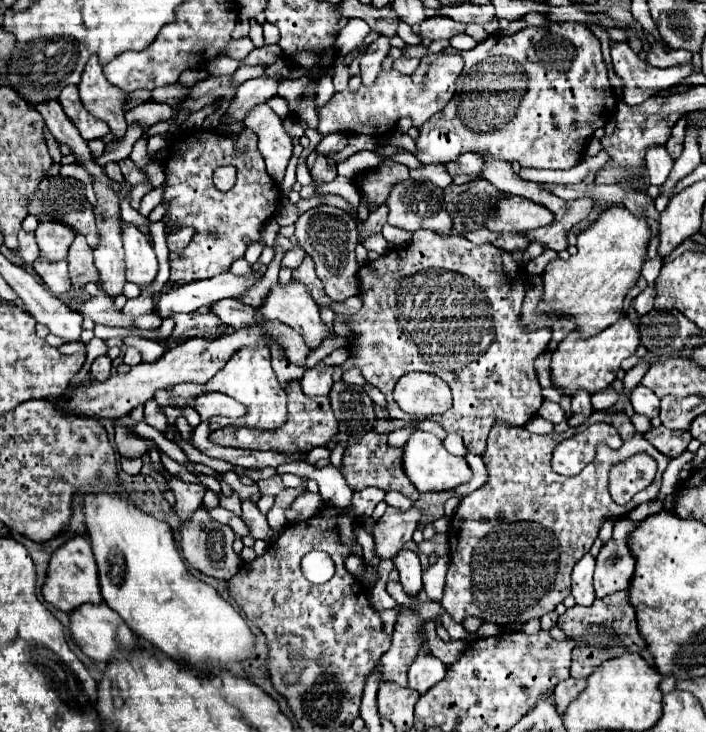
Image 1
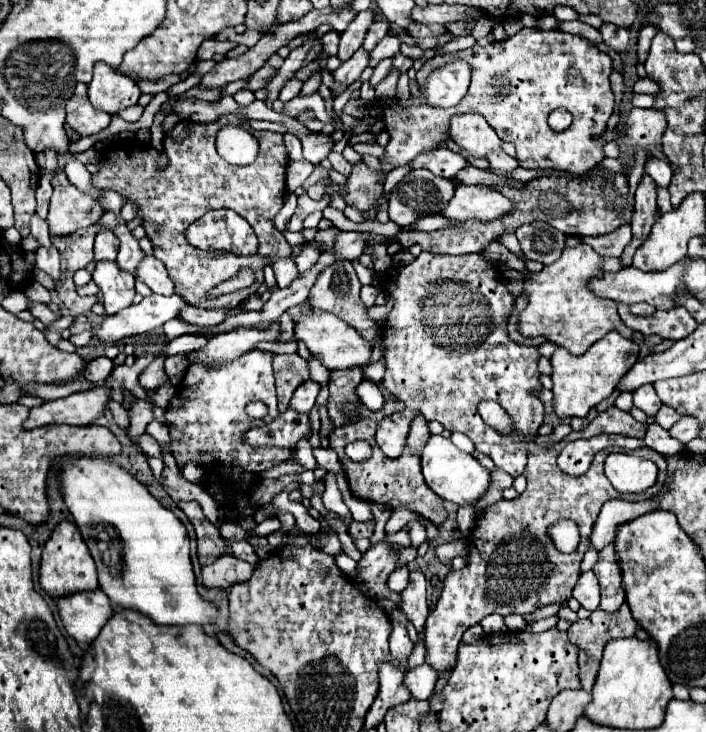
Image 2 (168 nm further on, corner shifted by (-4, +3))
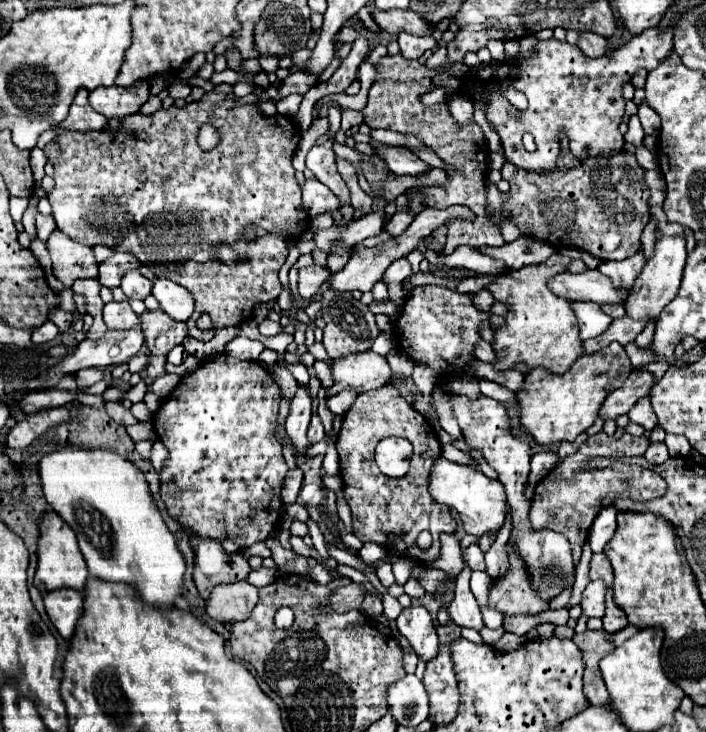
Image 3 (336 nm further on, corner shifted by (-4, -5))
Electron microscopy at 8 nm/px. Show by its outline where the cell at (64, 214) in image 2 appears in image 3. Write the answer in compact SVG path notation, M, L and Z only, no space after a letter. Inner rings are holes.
M211 91L211 93L205 93L199 101L187 103L183 109L177 109L177 107L173 105L173 107L169 107L169 109L159 109L157 113L153 113L153 115L149 115L149 117L147 117L147 115L141 115L141 113L135 113L135 115L131 115L131 117L125 117L125 119L123 119L123 129L121 129L117 135L113 135L113 133L109 133L109 131L91 131L91 133L65 131L65 133L61 133L59 137L55 137L55 139L45 147L45 149L47 149L47 157L49 157L49 159L53 161L53 165L55 165L55 173L53 173L55 187L49 191L47 199L49 199L51 207L53 207L53 219L55 219L55 223L57 223L57 229L63 231L65 235L69 235L71 239L75 239L75 241L79 241L79 243L89 243L91 247L95 247L95 245L111 245L111 247L115 247L115 249L119 249L119 251L133 251L141 263L145 263L145 265L151 265L151 263L153 263L153 265L151 265L151 271L153 271L157 277L165 277L165 279L169 279L169 281L175 281L175 283L183 285L183 287L193 295L193 299L195 299L195 311L193 311L193 315L187 319L189 337L195 337L195 339L201 339L201 341L209 341L209 339L215 337L215 331L217 331L217 329L227 327L227 325L237 325L237 323L249 319L251 313L253 313L253 307L255 307L257 303L275 301L275 299L279 297L281 283L279 283L277 273L279 273L281 265L283 265L285 259L287 259L287 243L285 243L283 237L271 235L271 229L283 227L283 229L287 231L285 235L295 239L301 231L305 231L307 219L309 219L309 215L305 213L305 209L303 209L303 205L301 205L301 189L299 189L299 185L297 185L295 171L293 171L293 167L291 167L291 157L293 157L295 149L297 149L297 143L299 143L299 133L295 133L295 127L293 127L291 121L281 121L279 117L263 117L253 105L235 107L231 99L227 99L227 97L223 97L223 95L215 93L215 91ZM203 123L211 123L211 125L221 133L221 141L219 141L219 145L217 145L213 151L203 151L203 149L199 147L199 143L197 143L199 127L201 127ZM247 139L251 141L251 149L245 147ZM139 173L145 173L147 179L145 179L145 181L139 181L139 179L137 179ZM105 207L109 207L109 209L105 209ZM91 217L97 219L97 221L103 219L105 225L103 225L103 227L97 227L97 225L91 221ZM251 227L267 229L267 235L257 237L257 239L245 239L241 233L243 233L245 229L251 229ZM213 239L221 239L221 241L233 243L233 247L237 247L237 251L249 255L247 263L237 265L237 267L227 267L225 263L213 261L213 259L207 255L207 245L213 243ZM143 249L161 249L161 255L143 255ZM203 311L209 313L209 317L211 317L211 321L213 321L213 329L201 331L201 329L197 327L197 319L201 317Z

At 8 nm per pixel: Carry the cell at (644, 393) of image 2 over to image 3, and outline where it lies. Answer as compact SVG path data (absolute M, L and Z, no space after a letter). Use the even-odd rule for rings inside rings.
M645 397L645 399L639 399L639 401L635 403L635 407L629 411L629 419L631 419L633 423L643 425L647 431L651 431L651 429L657 425L655 411L653 411L653 407L651 407L651 403L649 403L647 397Z

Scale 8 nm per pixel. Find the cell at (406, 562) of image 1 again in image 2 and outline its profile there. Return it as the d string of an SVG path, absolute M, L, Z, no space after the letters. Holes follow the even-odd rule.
M413 571L409 575L409 587L401 591L399 611L415 625L419 633L425 629L425 619L429 617L429 605L425 599L425 577L421 571Z

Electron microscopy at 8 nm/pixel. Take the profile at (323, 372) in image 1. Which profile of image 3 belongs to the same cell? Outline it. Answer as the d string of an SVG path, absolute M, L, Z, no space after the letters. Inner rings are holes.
M299 387L291 401L291 409L289 409L289 415L285 421L287 435L291 437L291 441L295 443L299 453L307 453L307 447L311 445L307 441L307 427L309 427L311 413L313 413L313 401L311 401L309 393Z

